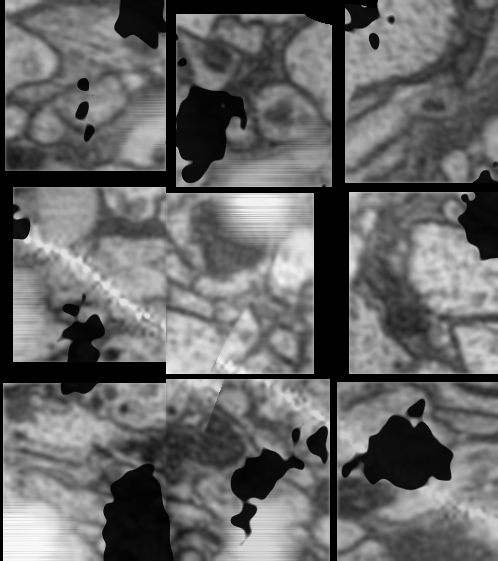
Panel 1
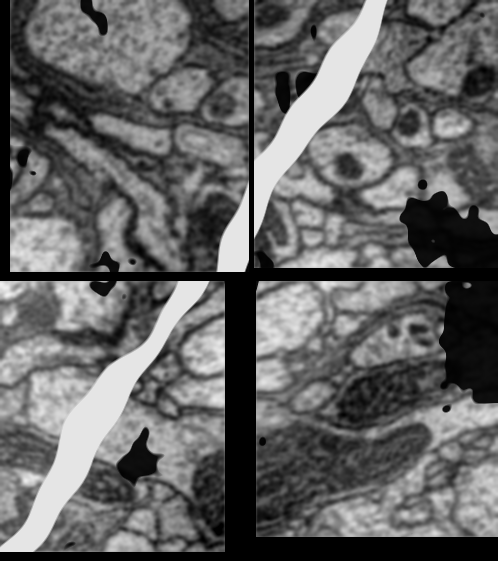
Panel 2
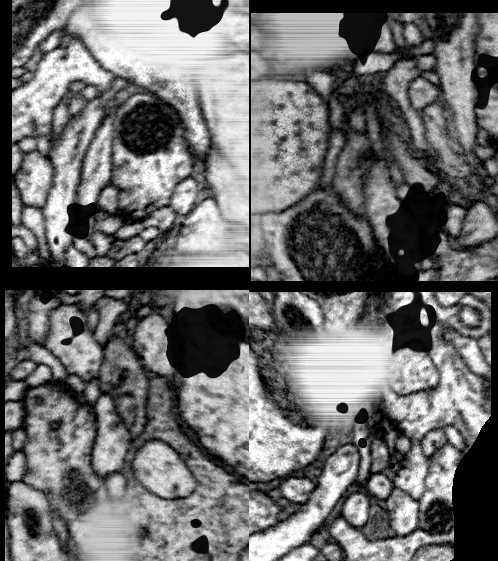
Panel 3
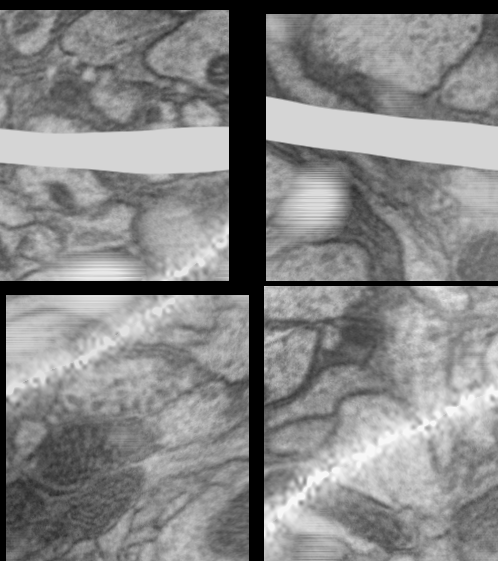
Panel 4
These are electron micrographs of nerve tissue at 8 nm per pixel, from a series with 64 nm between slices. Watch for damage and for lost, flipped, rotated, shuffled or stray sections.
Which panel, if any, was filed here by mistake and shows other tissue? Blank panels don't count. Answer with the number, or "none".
3

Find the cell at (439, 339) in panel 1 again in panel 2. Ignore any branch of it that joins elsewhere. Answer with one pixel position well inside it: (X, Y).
(8, 314)

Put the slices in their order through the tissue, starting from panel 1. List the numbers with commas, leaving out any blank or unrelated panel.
1, 4, 2

